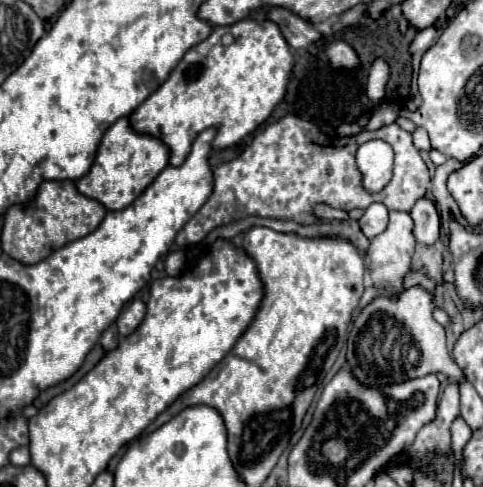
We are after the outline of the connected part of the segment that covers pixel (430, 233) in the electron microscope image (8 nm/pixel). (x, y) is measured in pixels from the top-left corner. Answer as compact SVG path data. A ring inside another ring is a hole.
M420 197L410 215L414 219L416 241L422 245L432 245L440 237L440 211L436 203L428 197Z

